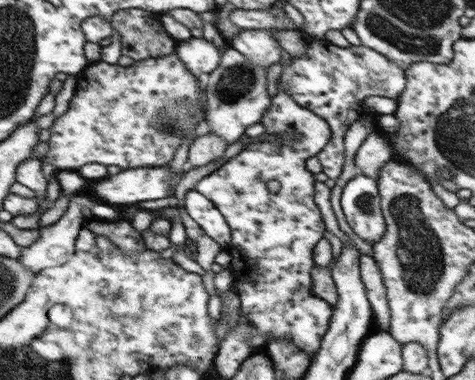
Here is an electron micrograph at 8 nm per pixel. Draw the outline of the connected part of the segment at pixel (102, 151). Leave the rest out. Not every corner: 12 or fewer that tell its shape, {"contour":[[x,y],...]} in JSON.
{"contour":[[176,53],[77,76],[46,162],[161,167],[206,126]]}

